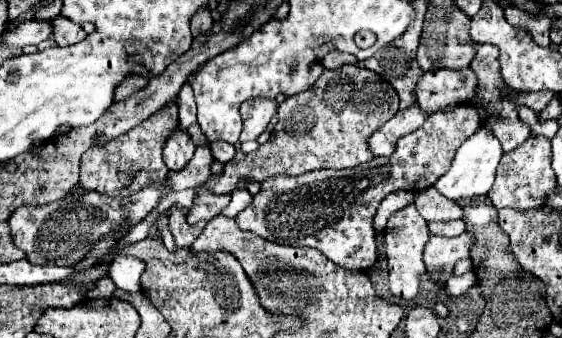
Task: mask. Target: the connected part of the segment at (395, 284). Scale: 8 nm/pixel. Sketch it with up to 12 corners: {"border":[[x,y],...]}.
{"border":[[414,205],[384,229],[390,291],[412,299],[430,239]]}

